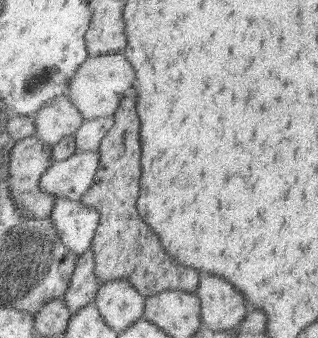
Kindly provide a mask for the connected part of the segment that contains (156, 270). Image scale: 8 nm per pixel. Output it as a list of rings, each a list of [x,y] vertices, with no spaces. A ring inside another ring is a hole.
[[[127,93],[114,118],[115,125],[102,139],[99,151],[102,153],[100,170],[94,184],[82,197],[82,202],[100,211],[100,226],[92,248],[96,253],[96,273],[101,285],[109,280],[127,279],[141,295],[151,297],[163,291],[185,291],[197,293],[200,280],[197,269],[175,263],[175,256],[164,251],[159,235],[149,229],[137,209],[141,195],[143,175],[141,119],[138,113],[137,93]],[[109,159],[109,161],[107,161]],[[109,163],[109,167],[107,167]],[[107,173],[111,177],[107,179]]]

